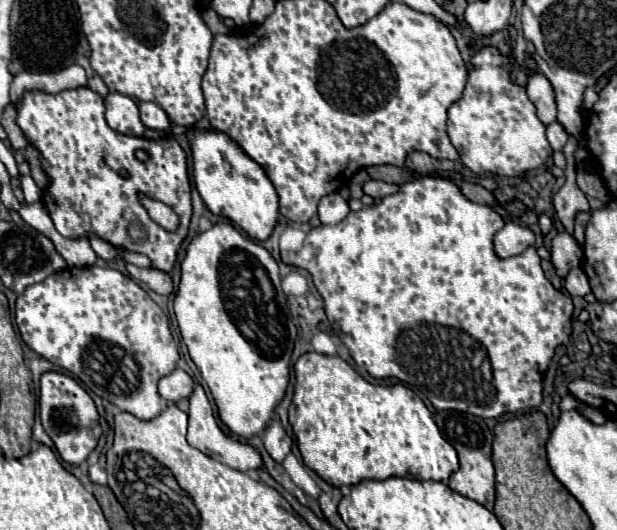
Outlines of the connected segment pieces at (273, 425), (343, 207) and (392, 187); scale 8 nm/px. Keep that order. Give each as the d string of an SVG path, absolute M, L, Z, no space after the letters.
M274 418L270 422L270 426L264 430L262 438L264 438L264 446L266 446L268 454L276 462L284 462L284 458L288 456L288 452L292 448L292 440L286 436L286 432L284 432L282 424L278 422L278 418Z
M328 194L320 200L318 204L318 218L322 224L334 224L334 222L340 222L342 218L346 218L346 214L350 212L348 208L348 202L338 194Z
M368 180L364 186L362 186L364 194L370 194L372 198L384 198L388 194L394 194L398 190L396 184L388 184L388 182L382 182L382 180Z

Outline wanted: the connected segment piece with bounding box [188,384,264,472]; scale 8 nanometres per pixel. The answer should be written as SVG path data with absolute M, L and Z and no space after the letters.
M198 384L190 396L190 410L188 410L188 444L198 448L200 452L204 452L206 456L234 468L234 470L240 470L240 472L246 472L246 470L256 470L256 468L264 468L262 466L262 458L260 454L250 446L250 444L242 444L242 442L236 442L232 438L228 438L216 424L214 416L212 416L212 410L210 410L210 402L204 394L204 388Z

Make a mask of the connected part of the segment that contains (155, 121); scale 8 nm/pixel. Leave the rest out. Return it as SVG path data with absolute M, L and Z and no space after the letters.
M140 102L140 118L148 130L170 132L170 128L172 128L168 114L154 102Z

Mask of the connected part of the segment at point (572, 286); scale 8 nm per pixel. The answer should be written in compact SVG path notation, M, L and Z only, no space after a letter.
M574 268L568 272L568 276L564 278L564 286L572 296L586 296L590 294L590 284L588 278L584 274L582 268Z

